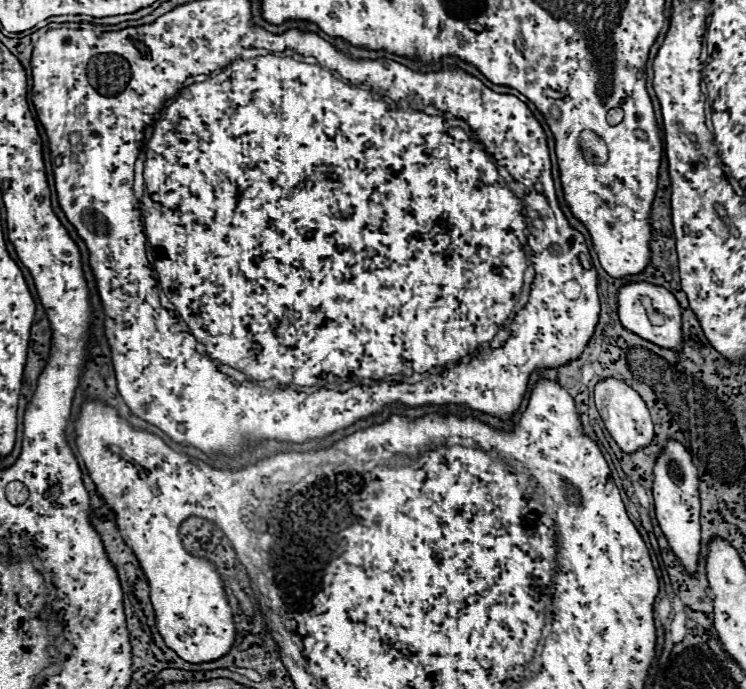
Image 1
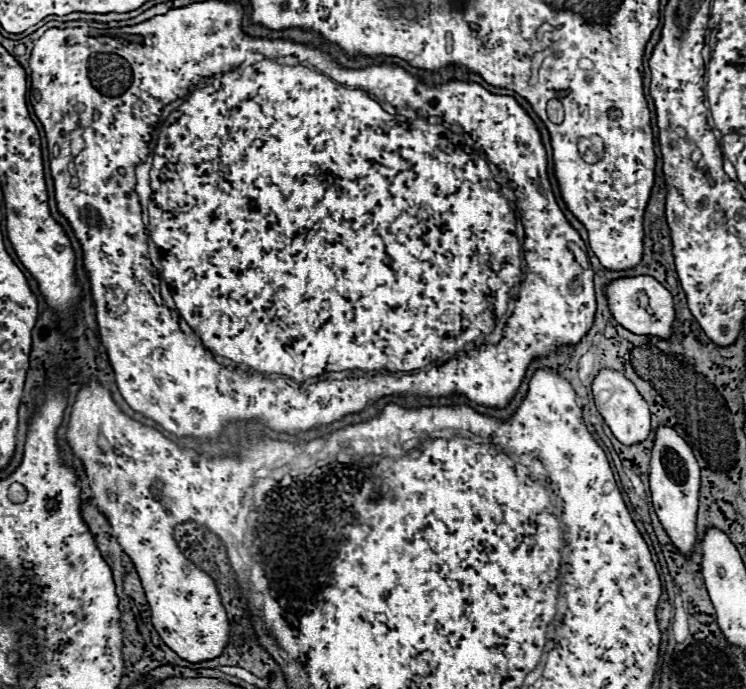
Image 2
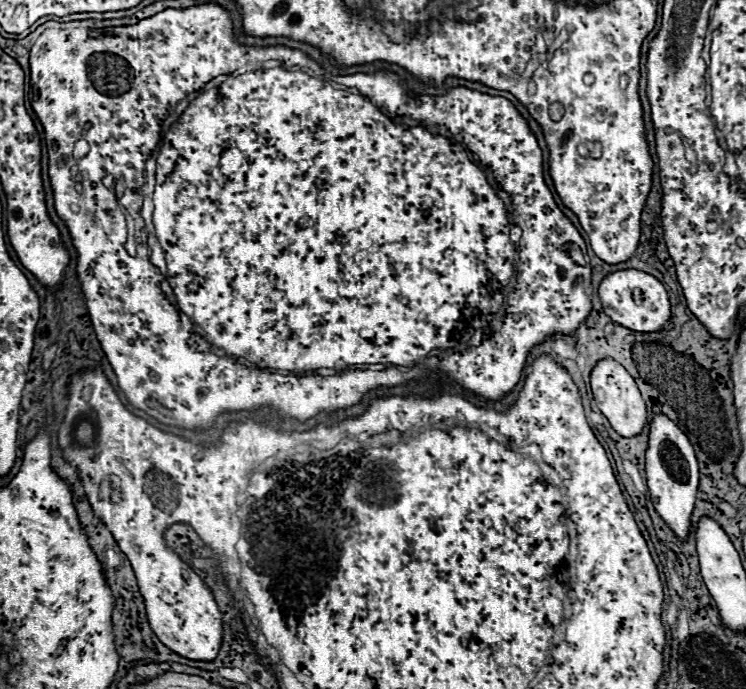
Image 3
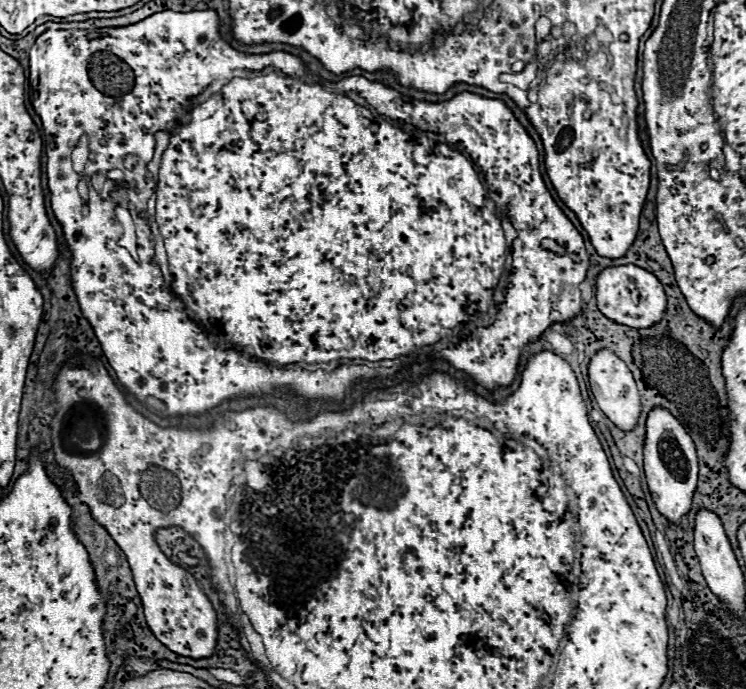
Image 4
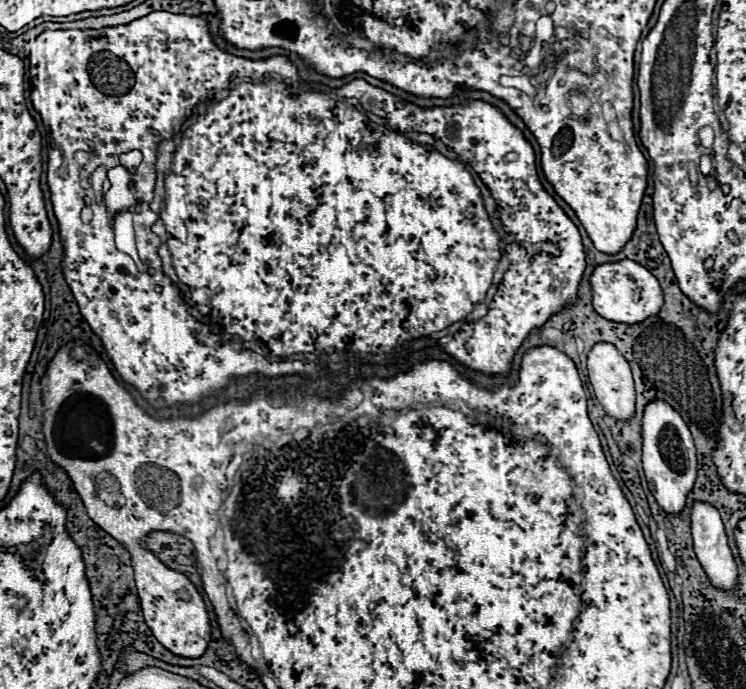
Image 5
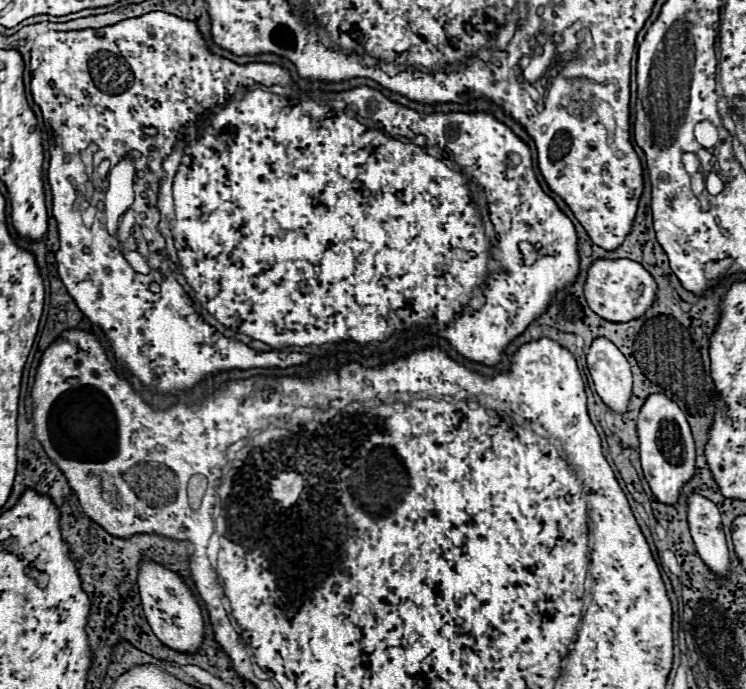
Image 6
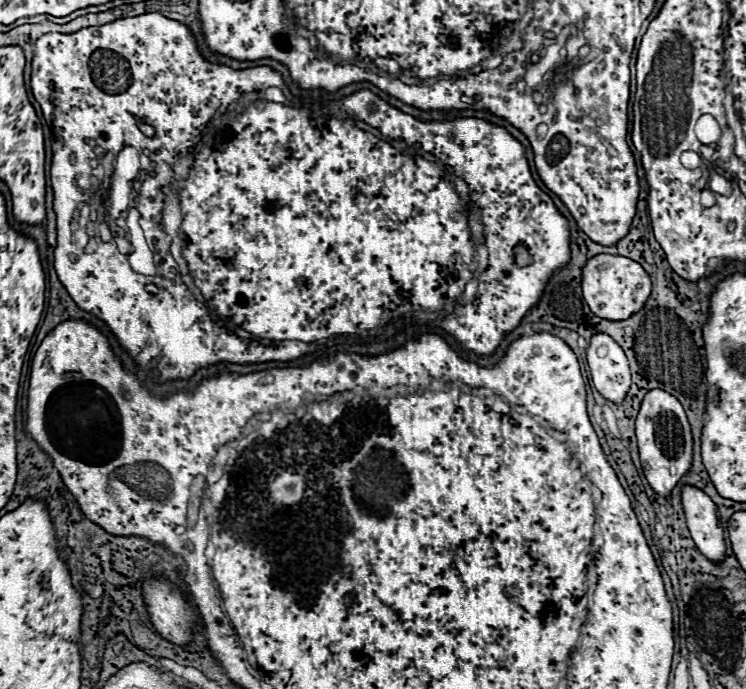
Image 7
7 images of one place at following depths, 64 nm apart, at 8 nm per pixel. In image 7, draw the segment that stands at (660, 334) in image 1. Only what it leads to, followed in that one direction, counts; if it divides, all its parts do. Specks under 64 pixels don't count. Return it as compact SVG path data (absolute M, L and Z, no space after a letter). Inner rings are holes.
M598 254L586 262L582 268L582 294L590 310L606 320L628 320L632 314L642 310L646 300L650 298L652 282L646 270L626 258L626 256L610 256L610 254Z

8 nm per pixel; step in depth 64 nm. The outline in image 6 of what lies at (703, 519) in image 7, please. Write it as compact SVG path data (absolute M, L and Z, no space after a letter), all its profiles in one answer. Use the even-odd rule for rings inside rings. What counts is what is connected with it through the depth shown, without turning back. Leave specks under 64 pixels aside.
M688 496L688 522L698 556L718 578L730 576L730 552L716 504L702 496Z

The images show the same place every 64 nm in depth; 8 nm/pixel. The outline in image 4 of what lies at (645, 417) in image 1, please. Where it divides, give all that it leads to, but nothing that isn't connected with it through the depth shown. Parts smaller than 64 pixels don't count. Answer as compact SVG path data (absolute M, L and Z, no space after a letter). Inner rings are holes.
M600 350L592 362L590 362L590 386L592 386L592 394L600 406L600 410L622 430L622 432L630 432L636 428L640 412L642 412L642 404L640 404L640 394L636 388L636 382L632 378L632 372L628 370L628 366L612 352L608 350Z

